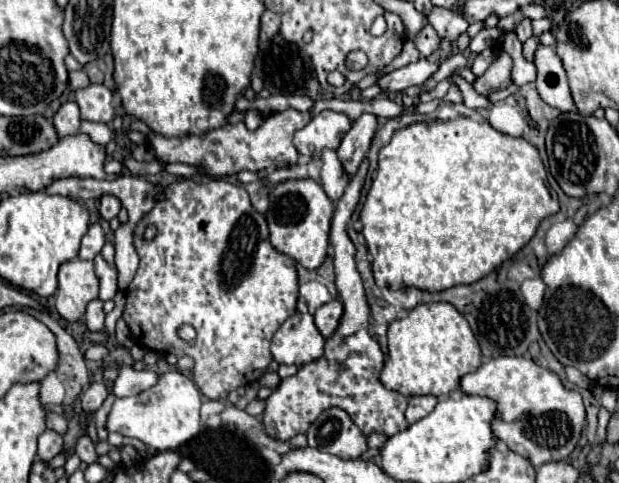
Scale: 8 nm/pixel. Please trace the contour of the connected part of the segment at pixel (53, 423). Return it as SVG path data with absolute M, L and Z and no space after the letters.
M49 411L49 413L45 415L45 423L47 423L47 429L53 429L53 431L57 431L57 433L61 433L61 435L67 431L67 419L65 419L63 415L59 415L59 413Z

